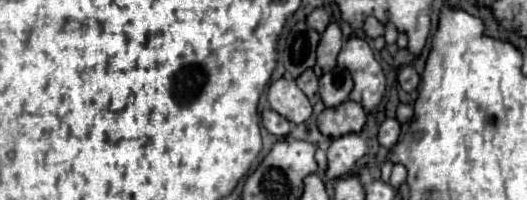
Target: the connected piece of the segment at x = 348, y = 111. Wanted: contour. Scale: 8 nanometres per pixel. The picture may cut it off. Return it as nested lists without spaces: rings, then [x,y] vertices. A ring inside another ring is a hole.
[[[346,100],[342,106],[326,108],[318,116],[318,130],[330,138],[338,138],[342,134],[358,134],[362,126],[366,126],[368,114],[362,104]]]

